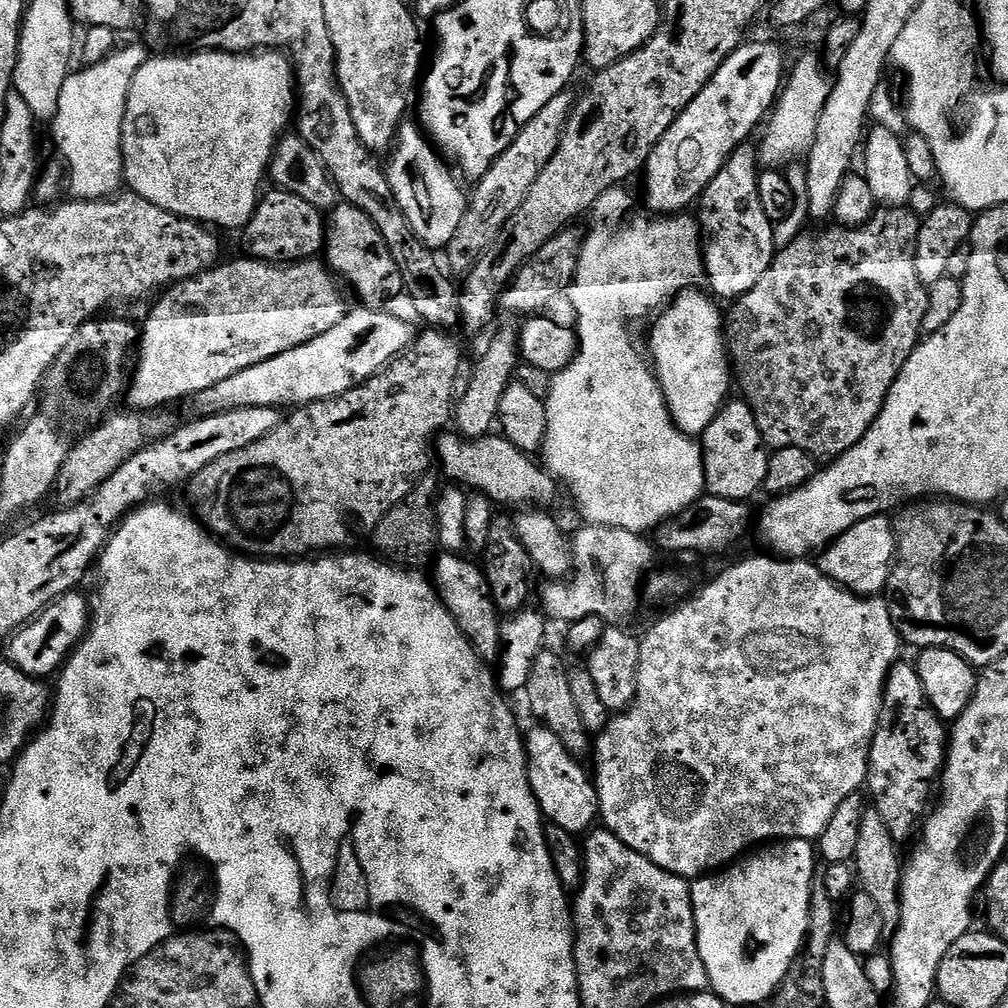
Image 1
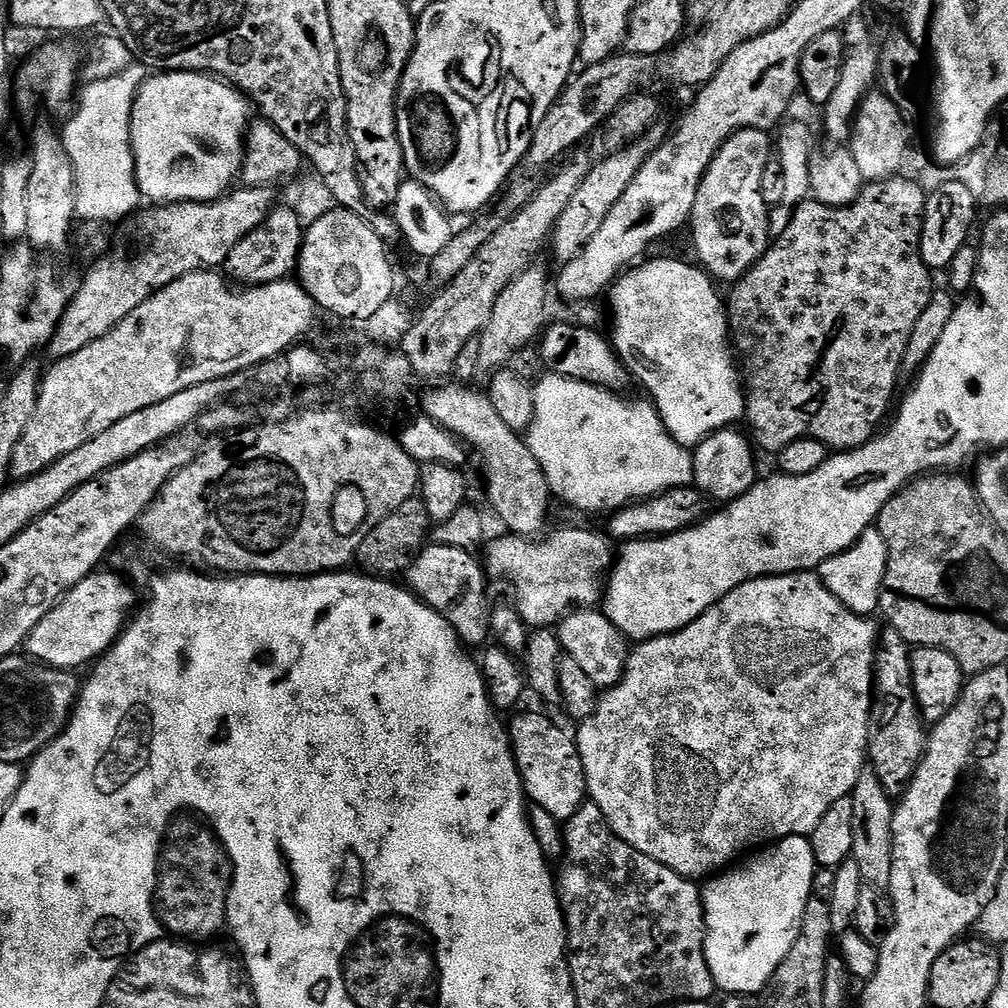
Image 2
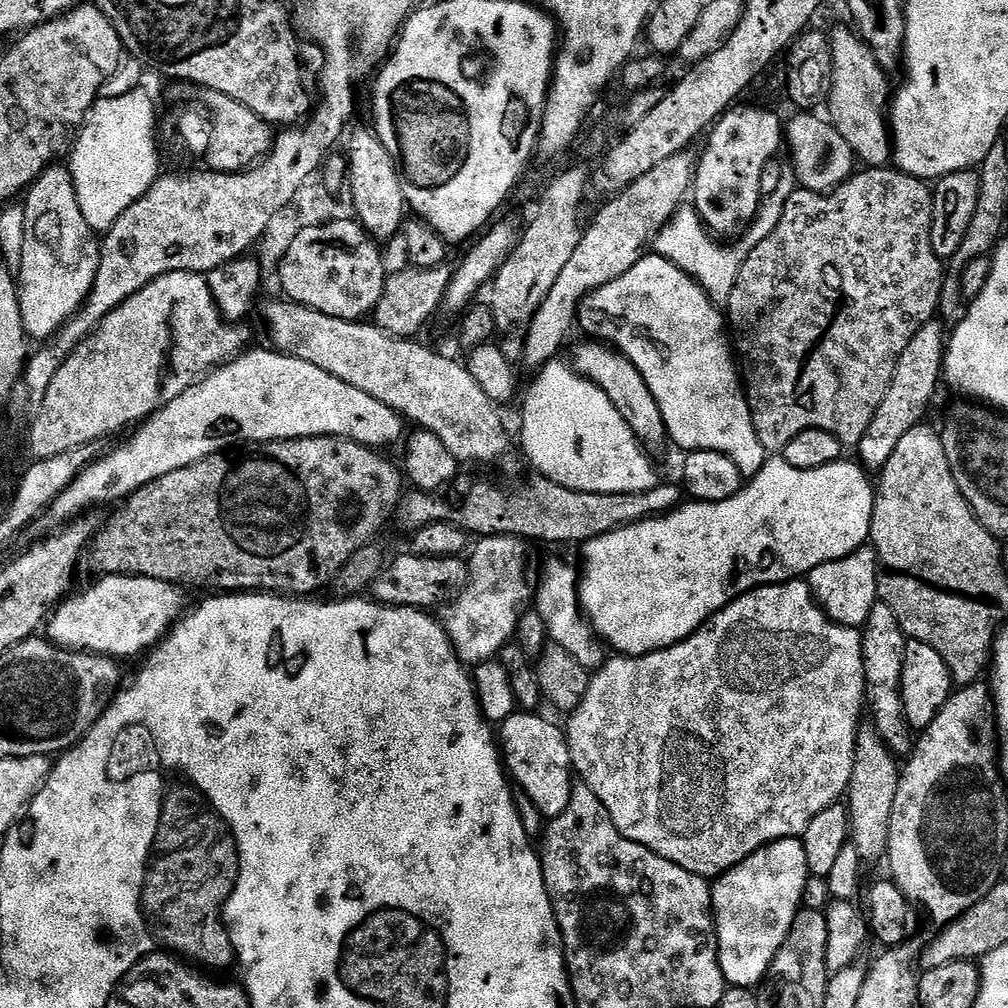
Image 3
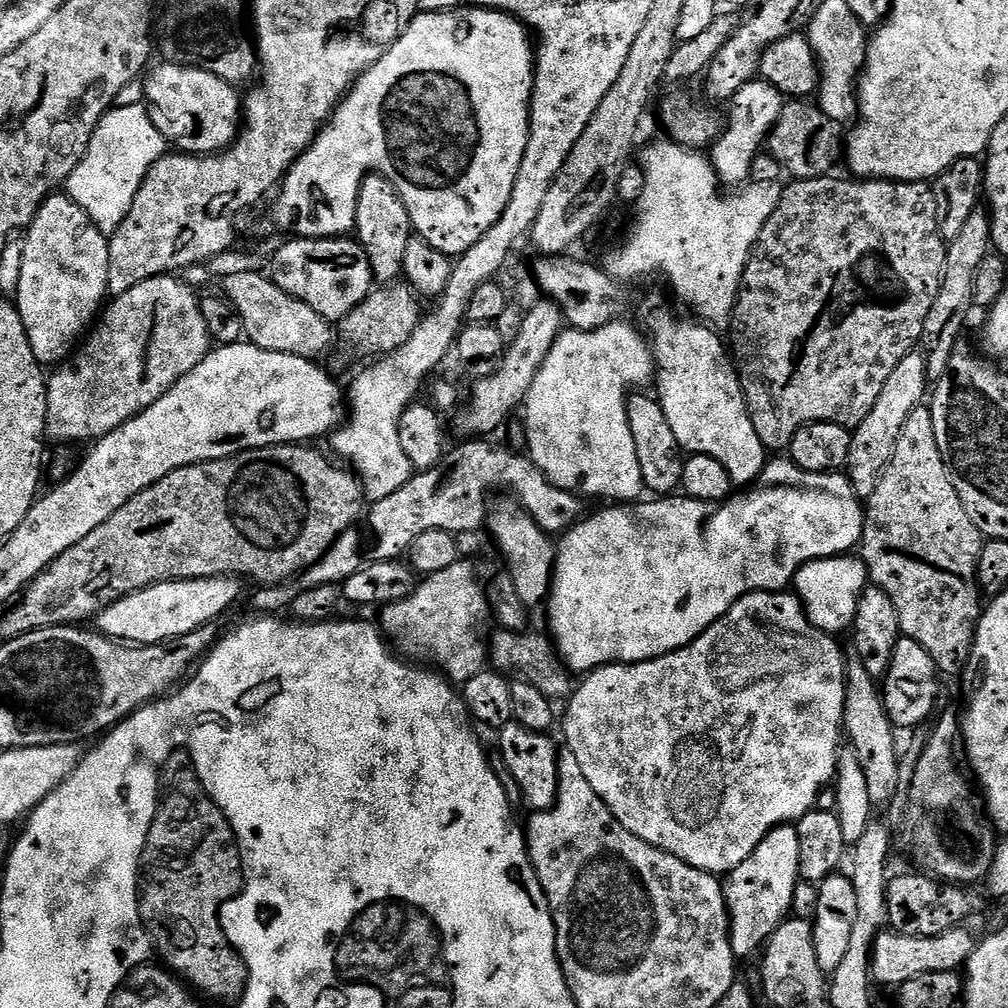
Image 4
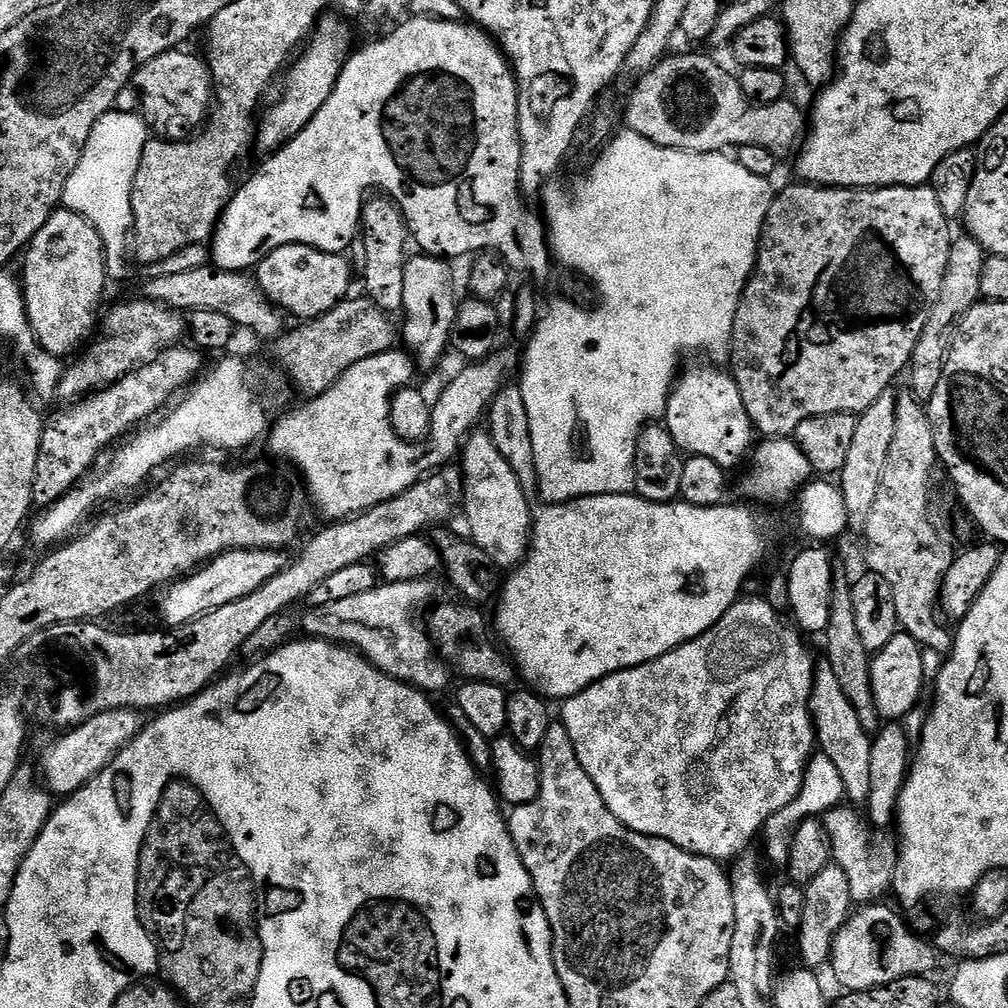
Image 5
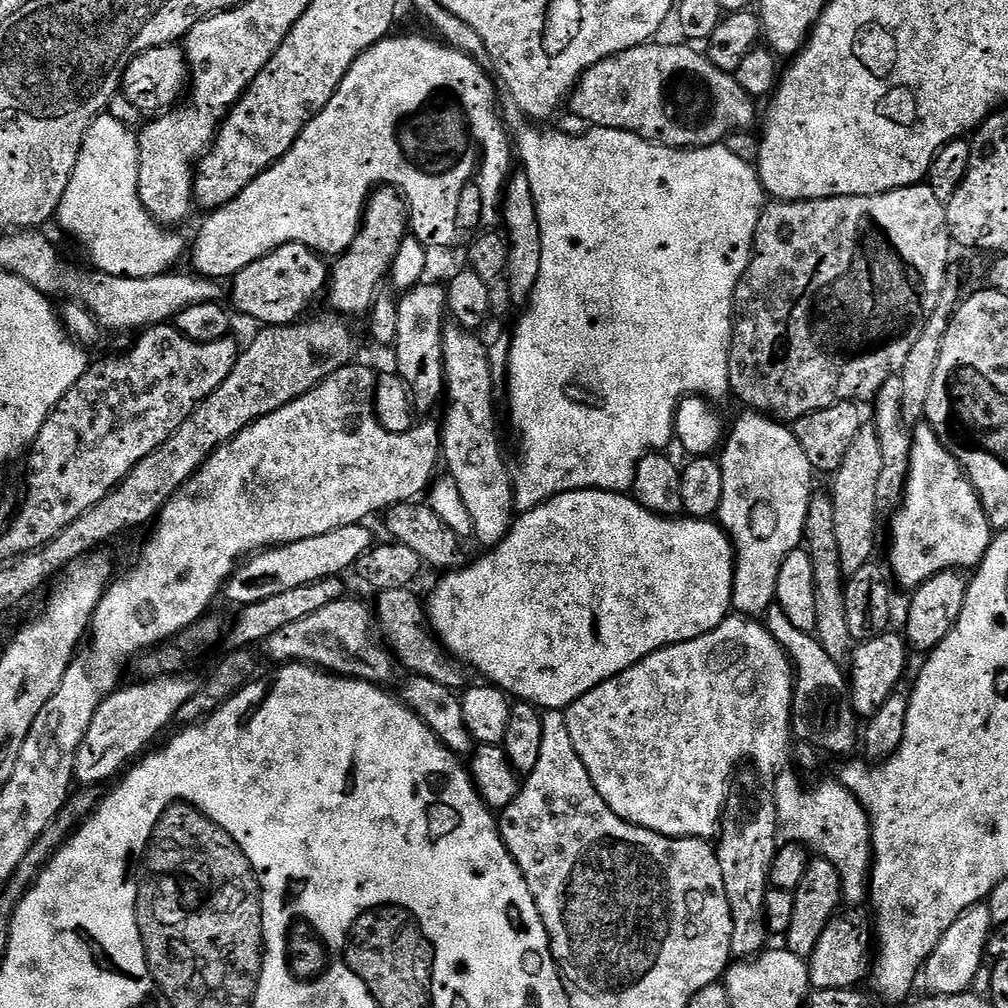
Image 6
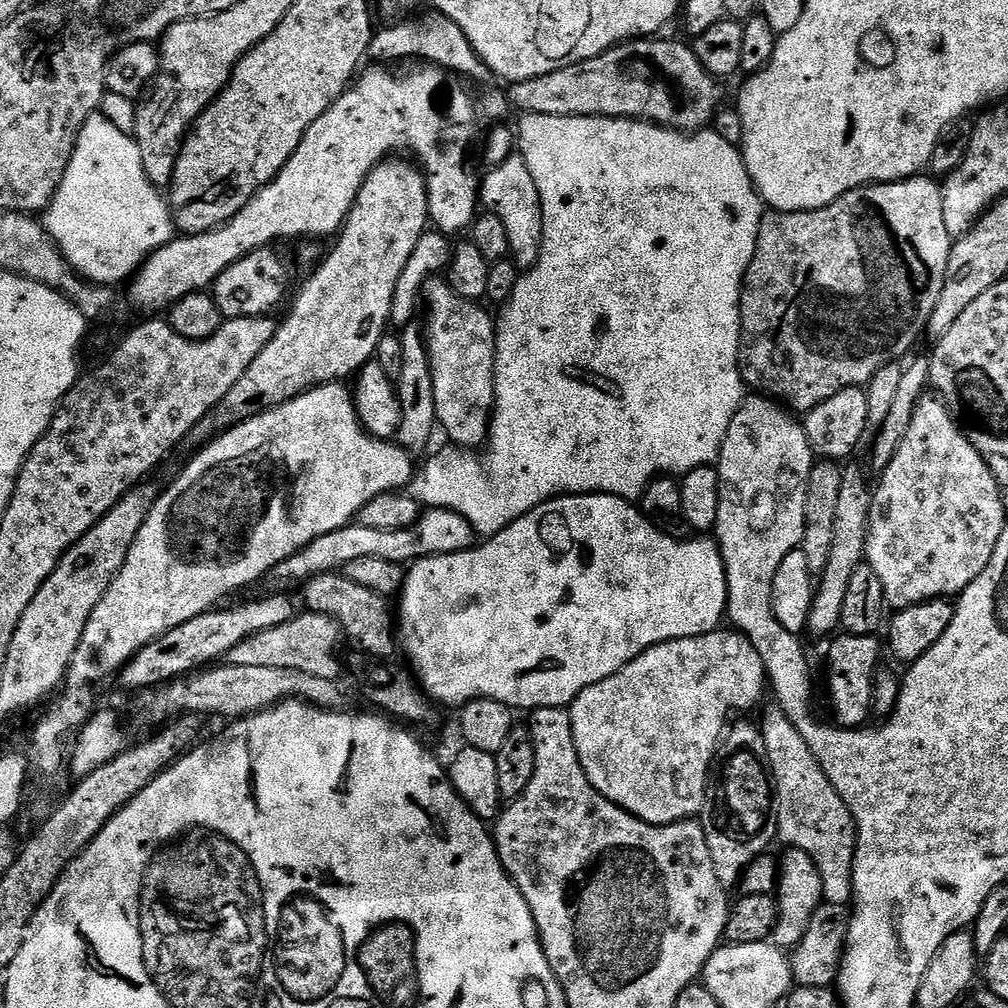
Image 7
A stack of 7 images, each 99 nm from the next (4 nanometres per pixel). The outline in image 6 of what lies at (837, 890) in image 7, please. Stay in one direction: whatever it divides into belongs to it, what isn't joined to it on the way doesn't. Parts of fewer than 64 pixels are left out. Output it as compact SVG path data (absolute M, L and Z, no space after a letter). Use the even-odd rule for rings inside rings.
M781 771L775 777L774 815L783 839L802 844L819 859L829 860L834 870L838 870L844 887L843 903L848 906L863 905L870 896L872 866L872 821L868 813L856 801L856 795L846 790L839 779L824 780L813 788L804 788L803 782L788 771Z

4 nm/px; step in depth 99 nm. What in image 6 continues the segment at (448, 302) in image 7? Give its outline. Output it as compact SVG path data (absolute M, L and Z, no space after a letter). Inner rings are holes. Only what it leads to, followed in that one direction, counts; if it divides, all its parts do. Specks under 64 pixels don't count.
M452 322L444 329L444 386L446 389L446 405L448 404L448 413L445 414L444 420L442 419L442 460L446 465L448 463L447 475L455 481L458 486L458 490L462 494L462 500L466 506L466 510L472 518L472 530L475 539L480 539L482 543L488 544L484 546L495 546L501 544L504 540L504 536L507 534L508 529L512 527L514 519L514 476L504 465L504 452L500 449L500 432L496 429L496 400L494 397L494 389L491 380L491 364L488 357L487 343L479 340L475 331L461 328L459 324Z

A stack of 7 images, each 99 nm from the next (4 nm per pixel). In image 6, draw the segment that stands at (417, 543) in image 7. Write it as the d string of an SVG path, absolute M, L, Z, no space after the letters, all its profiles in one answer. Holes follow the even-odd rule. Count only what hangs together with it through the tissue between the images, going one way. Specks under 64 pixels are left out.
M367 523L351 524L350 526L338 526L338 530L330 530L330 534L318 534L318 538L302 538L302 542L290 542L274 548L265 548L263 552L248 557L237 567L226 585L226 596L235 606L262 602L266 598L274 598L274 594L282 594L286 590L294 590L298 586L310 586L310 582L325 580L331 576L343 577L344 571L355 569L356 560L362 554L366 554L374 546L372 532Z

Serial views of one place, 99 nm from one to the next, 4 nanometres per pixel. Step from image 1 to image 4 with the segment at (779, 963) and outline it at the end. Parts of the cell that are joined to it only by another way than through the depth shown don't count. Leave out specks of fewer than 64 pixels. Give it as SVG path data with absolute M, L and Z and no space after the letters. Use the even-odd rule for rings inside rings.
M780 824L774 830L762 838L762 842L734 871L723 877L724 897L728 907L728 919L730 921L730 935L732 937L732 949L737 958L752 956L761 951L767 944L770 934L778 930L782 921L789 919L792 911L792 899L794 898L794 886L801 880L800 863L798 862L798 834L791 824Z

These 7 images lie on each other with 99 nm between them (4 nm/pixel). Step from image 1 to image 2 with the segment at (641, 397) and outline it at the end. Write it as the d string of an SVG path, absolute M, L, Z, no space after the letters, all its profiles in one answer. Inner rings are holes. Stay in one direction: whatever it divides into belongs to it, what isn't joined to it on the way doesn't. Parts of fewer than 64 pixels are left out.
M545 374L535 381L532 393L534 394L534 422L528 427L526 443L528 449L538 458L538 466L542 466L542 474L546 474L546 482L550 486L553 497L557 501L565 500L572 508L580 512L608 512L616 513L619 508L627 504L647 500L649 496L658 496L663 492L671 492L673 488L687 488L692 484L692 452L671 436L656 413L656 405L644 400L623 400L623 395L615 391L600 388L597 384L587 384L585 380L571 380L565 376Z

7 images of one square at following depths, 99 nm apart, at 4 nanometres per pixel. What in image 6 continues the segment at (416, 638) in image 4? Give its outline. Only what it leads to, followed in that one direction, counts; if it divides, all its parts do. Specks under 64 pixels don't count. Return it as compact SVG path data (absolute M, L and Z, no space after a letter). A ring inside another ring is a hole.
M335 600L322 610L317 610L314 614L309 614L307 618L302 618L290 626L282 626L275 634L270 634L270 638L265 640L262 651L272 660L277 660L277 665L286 664L307 664L317 670L323 670L333 676L343 676L354 680L365 680L367 684L387 685L387 680L392 680L396 676L397 661L391 651L382 643L378 635L377 625L374 623L374 612L360 600Z

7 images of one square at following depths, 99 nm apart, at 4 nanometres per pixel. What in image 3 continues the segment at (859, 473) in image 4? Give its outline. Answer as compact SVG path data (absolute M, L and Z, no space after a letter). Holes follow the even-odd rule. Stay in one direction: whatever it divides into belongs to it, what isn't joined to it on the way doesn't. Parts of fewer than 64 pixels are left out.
M933 318L910 338L906 350L902 350L902 358L898 358L898 366L894 366L894 378L890 382L890 390L886 390L886 398L882 398L882 406L878 406L878 414L870 421L866 434L862 434L862 442L858 446L859 463L869 473L879 473L880 469L890 462L898 442L914 426L925 423L928 407L936 396L936 387L941 387L944 371L944 349L946 347L946 328L939 319Z

